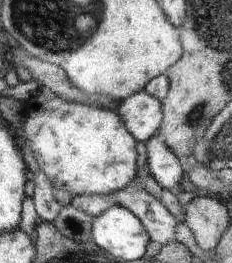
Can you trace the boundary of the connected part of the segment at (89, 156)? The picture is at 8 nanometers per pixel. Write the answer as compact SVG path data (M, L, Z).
M47 89L26 102L22 130L30 149L34 152L39 169L49 178L54 189L63 189L73 196L108 195L126 188L126 185L136 179L138 173L135 137L128 133L129 129L124 127L124 124L114 111L98 108L92 104L69 102L56 97L56 94Z

